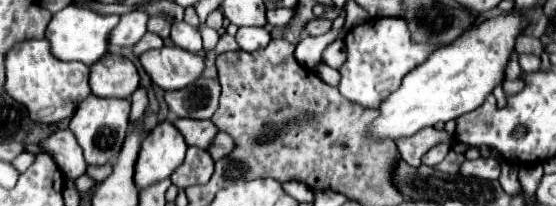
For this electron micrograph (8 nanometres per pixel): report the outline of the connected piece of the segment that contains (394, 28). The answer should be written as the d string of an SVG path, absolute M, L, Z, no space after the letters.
M376 17L362 25L356 25L344 37L346 45L346 61L340 67L340 93L364 107L378 109L388 95L400 87L404 75L412 71L416 65L424 63L424 59L436 49L432 45L418 45L410 41L410 31L400 17Z

